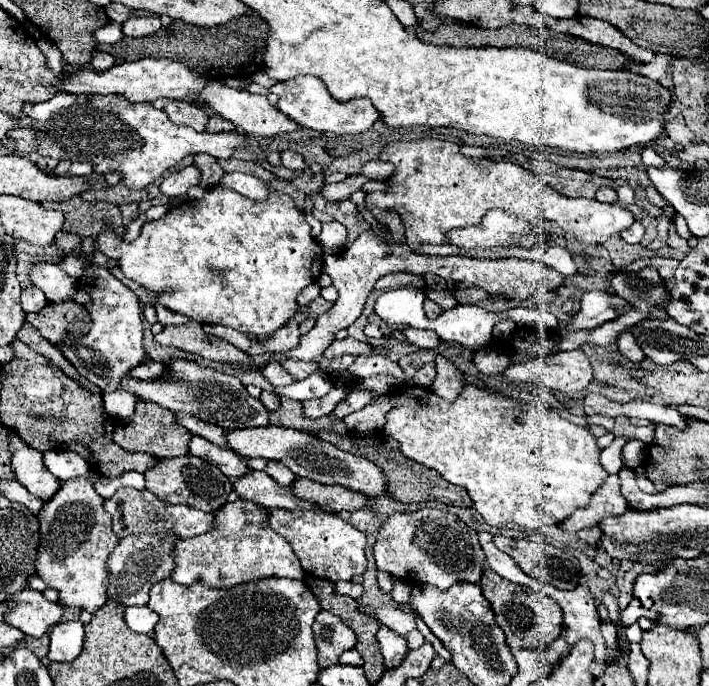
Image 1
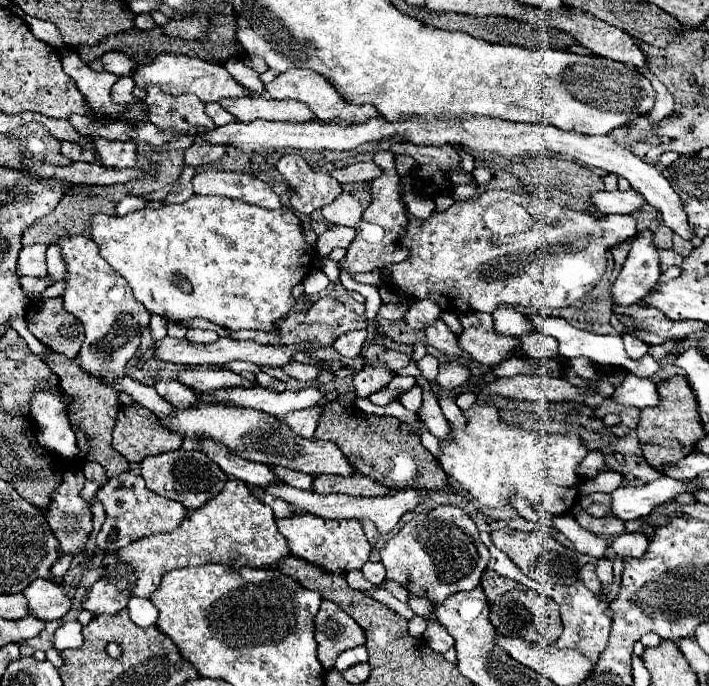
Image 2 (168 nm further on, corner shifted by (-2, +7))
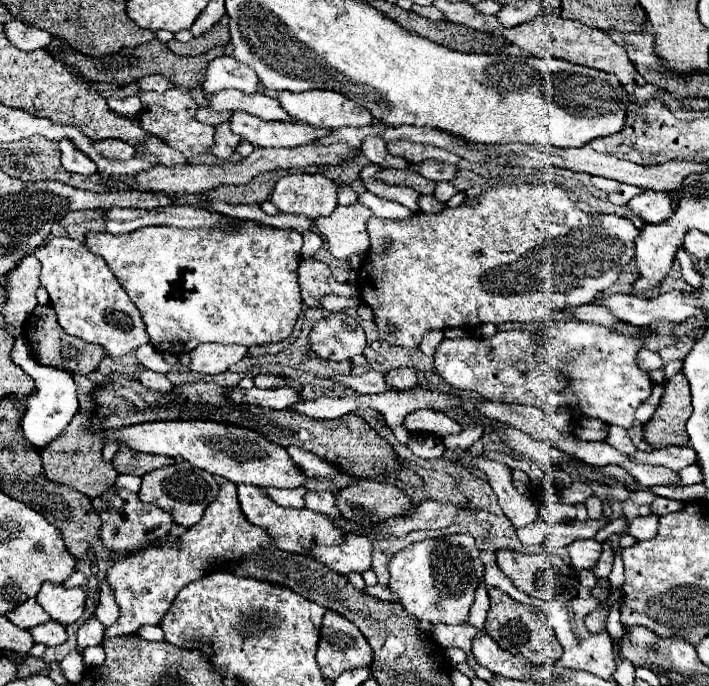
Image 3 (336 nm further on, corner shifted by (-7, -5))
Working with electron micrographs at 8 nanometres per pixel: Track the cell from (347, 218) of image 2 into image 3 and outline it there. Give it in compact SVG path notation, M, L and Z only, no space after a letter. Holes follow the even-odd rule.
M356 202L352 206L338 206L330 216L314 220L320 236L328 244L328 250L336 258L348 258L354 252L366 252L370 248L370 238L366 232L366 222L372 212Z

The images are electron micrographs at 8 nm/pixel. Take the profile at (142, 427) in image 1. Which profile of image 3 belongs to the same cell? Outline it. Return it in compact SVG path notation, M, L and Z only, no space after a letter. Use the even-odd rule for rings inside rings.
M120 448L112 460L112 466L116 468L116 472L120 474L134 474L134 476L144 476L150 470L162 468L174 464L172 458L168 456L156 456L156 454L144 454L144 452L136 452L132 448Z

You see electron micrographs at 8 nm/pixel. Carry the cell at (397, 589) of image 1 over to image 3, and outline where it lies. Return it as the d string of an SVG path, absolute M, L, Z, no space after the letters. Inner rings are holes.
M434 624L432 626L432 634L434 640L442 646L442 648L460 648L466 654L472 654L472 636L476 636L476 628L470 626L448 626L448 624Z

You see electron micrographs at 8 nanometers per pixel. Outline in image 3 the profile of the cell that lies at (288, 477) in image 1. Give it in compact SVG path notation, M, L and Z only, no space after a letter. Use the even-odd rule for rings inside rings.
M306 490L304 494L304 502L306 502L306 508L308 510L314 510L314 512L322 512L330 518L334 516L340 516L338 508L334 506L334 496L330 492L316 492L316 490Z

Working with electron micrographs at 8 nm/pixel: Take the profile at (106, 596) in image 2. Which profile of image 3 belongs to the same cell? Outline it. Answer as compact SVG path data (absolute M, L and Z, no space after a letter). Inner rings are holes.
M90 616L80 628L78 628L78 650L86 648L86 646L96 646L102 642L104 638L104 630L106 626L96 618Z

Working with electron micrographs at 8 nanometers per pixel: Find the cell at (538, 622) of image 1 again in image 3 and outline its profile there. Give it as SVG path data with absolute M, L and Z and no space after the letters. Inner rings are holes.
M490 588L488 596L490 596L490 610L488 610L484 632L492 636L500 644L500 648L526 656L534 664L554 664L562 656L564 650L542 610L538 610L536 606L520 604L512 600L506 592L500 592L498 588Z

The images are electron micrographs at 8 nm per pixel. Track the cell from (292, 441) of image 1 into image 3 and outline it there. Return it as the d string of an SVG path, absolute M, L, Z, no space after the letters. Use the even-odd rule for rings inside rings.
M164 420L164 422L144 422L126 426L120 430L106 430L106 440L122 440L122 446L130 446L146 454L162 456L180 456L192 466L202 468L214 476L224 476L234 484L252 484L252 486L276 486L276 488L298 488L304 484L306 474L296 462L292 462L286 448L274 444L260 436L258 432L224 424L212 420Z

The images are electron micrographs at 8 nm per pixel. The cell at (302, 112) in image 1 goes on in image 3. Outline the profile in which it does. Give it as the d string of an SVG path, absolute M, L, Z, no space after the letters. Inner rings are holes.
M286 90L280 92L278 102L292 118L316 128L334 130L338 126L366 126L374 122L368 110L334 90L306 90L302 94Z

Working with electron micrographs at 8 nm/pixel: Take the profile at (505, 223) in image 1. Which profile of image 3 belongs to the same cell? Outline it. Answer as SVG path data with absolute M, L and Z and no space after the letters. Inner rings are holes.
M512 184L512 186L500 186L488 192L482 192L476 198L474 206L458 206L458 208L446 208L438 214L424 214L416 212L412 218L404 220L384 220L384 218L370 218L368 220L368 234L370 234L370 252L366 254L364 266L360 270L360 296L362 300L372 308L374 320L380 332L380 338L388 340L394 346L406 346L406 348L418 348L424 332L428 328L472 328L478 324L502 324L502 322L544 322L552 312L562 312L564 308L574 308L582 304L590 304L596 300L598 294L608 290L616 278L622 266L626 266L634 258L634 238L638 236L638 228L628 220L614 214L602 214L602 216L590 216L584 214L580 208L572 204L564 188L548 186L548 184ZM384 242L390 242L388 248ZM390 324L396 326L396 332L390 332Z

